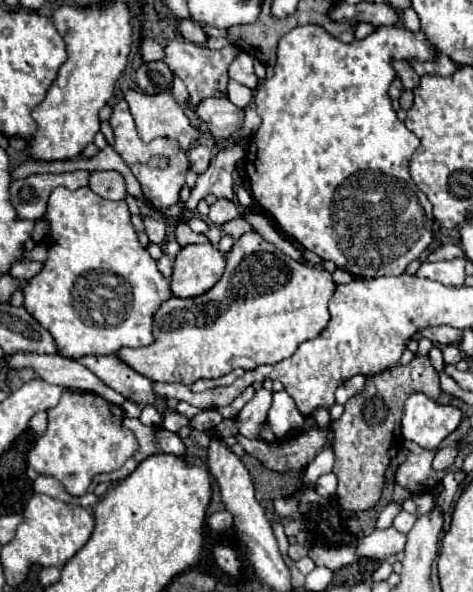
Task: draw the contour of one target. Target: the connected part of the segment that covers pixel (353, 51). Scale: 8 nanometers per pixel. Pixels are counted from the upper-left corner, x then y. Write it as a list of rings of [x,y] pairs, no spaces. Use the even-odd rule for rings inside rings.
[[[393,24],[393,26],[381,26],[377,28],[373,34],[369,34],[363,40],[353,40],[351,44],[343,44],[335,38],[331,38],[321,26],[297,26],[291,32],[287,32],[277,48],[277,64],[275,64],[275,74],[269,80],[261,80],[253,102],[255,102],[255,110],[261,116],[261,126],[257,130],[257,134],[251,138],[251,144],[257,146],[255,152],[255,160],[247,164],[247,176],[249,176],[249,184],[251,184],[251,194],[253,198],[275,218],[275,222],[281,226],[281,230],[295,240],[299,246],[315,252],[319,258],[323,260],[331,260],[337,264],[337,268],[351,272],[353,276],[365,276],[365,278],[377,278],[377,276],[395,276],[395,274],[403,274],[405,268],[417,260],[421,256],[421,252],[429,246],[431,238],[433,238],[433,212],[431,212],[431,202],[427,200],[427,196],[415,186],[413,178],[409,176],[409,160],[413,156],[413,152],[419,146],[419,138],[397,118],[391,100],[389,100],[389,84],[395,78],[395,70],[391,66],[391,58],[399,58],[399,60],[409,60],[409,58],[417,58],[417,60],[433,60],[435,58],[435,50],[431,48],[431,44],[427,42],[423,32],[409,32],[405,30],[401,24]]]

